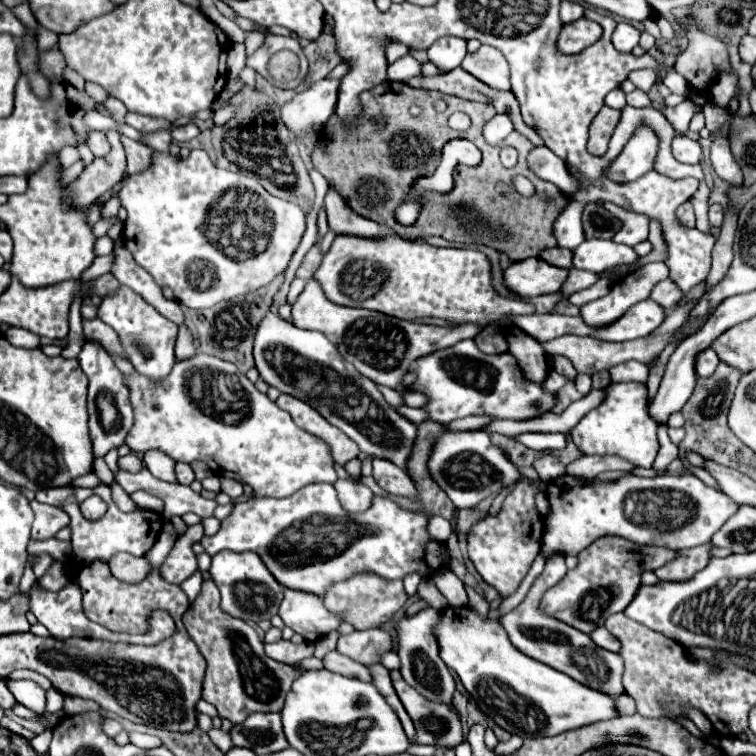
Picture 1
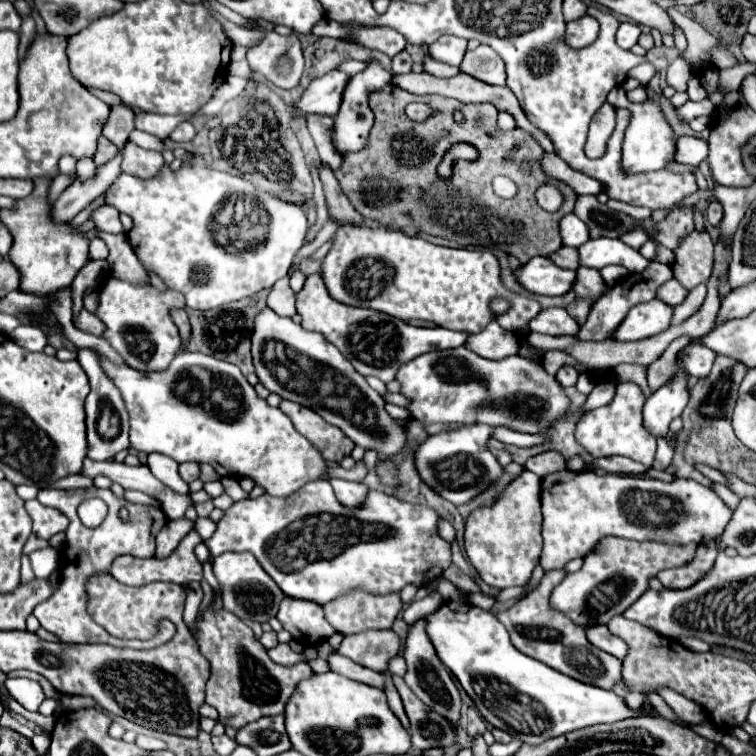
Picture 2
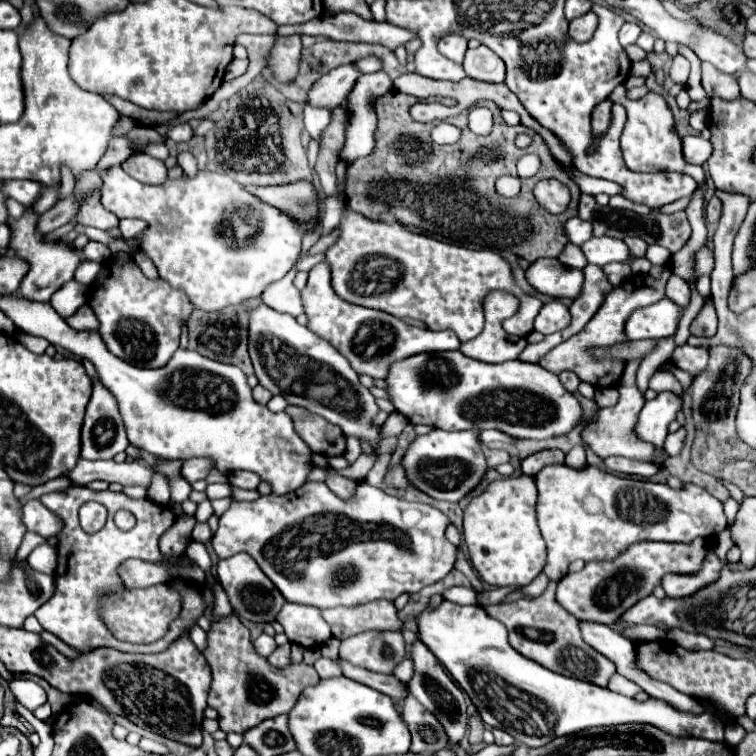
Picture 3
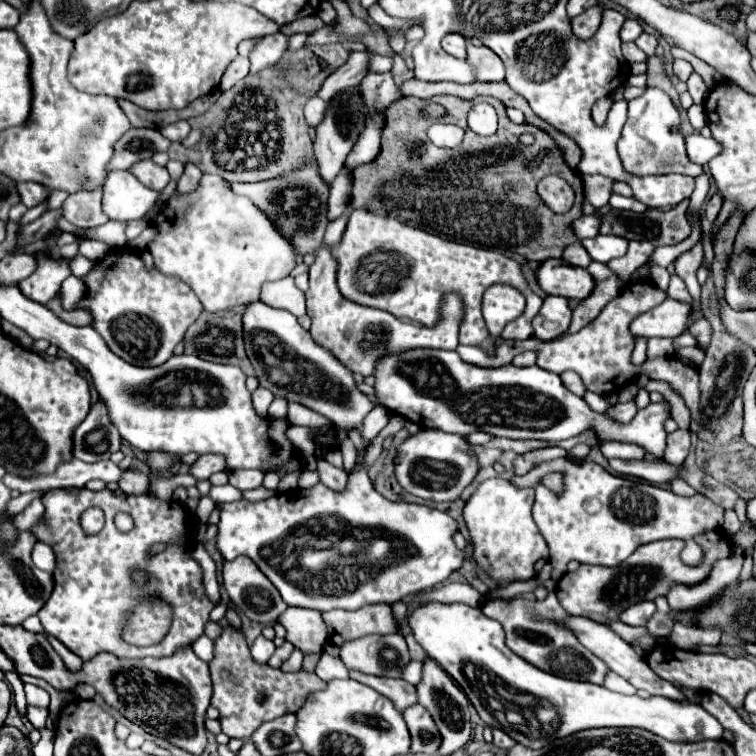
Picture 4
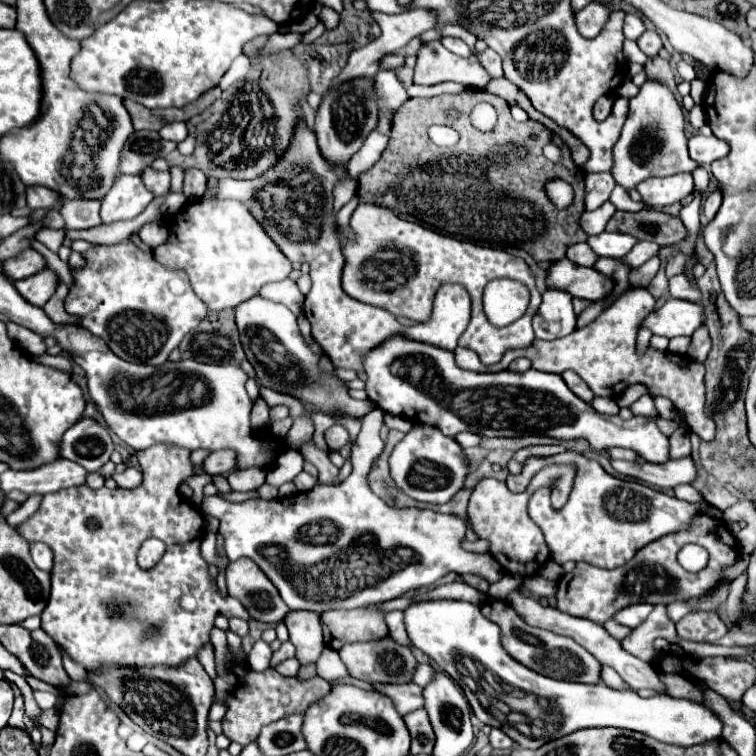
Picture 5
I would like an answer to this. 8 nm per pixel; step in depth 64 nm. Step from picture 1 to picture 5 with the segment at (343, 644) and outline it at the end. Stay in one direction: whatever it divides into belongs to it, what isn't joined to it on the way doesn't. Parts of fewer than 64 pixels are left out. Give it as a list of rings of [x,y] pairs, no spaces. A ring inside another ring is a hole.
[[[388,636],[382,638],[382,640],[344,644],[338,650],[338,654],[340,654],[342,662],[346,664],[350,676],[358,678],[358,680],[364,680],[364,682],[390,682],[390,684],[394,684],[394,682],[410,682],[412,672],[414,672],[414,668],[418,664],[408,646],[402,646],[402,644],[394,642]]]

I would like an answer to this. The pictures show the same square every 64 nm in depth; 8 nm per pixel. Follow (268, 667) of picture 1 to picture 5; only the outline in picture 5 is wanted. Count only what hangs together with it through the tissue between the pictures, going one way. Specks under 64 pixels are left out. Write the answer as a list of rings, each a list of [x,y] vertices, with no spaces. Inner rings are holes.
[[[228,648],[224,666],[226,666],[224,674],[216,676],[216,680],[214,680],[216,702],[226,706],[226,714],[222,718],[224,734],[232,742],[238,742],[242,746],[256,740],[262,726],[266,726],[270,722],[276,722],[276,720],[280,720],[288,714],[294,714],[294,712],[302,714],[312,702],[316,702],[316,698],[322,698],[330,690],[330,684],[320,676],[300,680],[296,676],[282,676],[272,668],[268,668],[264,672],[256,672],[246,664],[246,654],[240,654],[240,656],[232,654],[230,648]],[[222,678],[236,678],[236,680],[234,680],[232,686],[224,688]]]

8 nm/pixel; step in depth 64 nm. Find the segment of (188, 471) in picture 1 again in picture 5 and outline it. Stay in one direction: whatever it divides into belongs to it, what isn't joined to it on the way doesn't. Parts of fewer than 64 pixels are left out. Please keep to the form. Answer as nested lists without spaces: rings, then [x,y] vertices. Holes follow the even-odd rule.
[[[212,452],[210,456],[206,456],[206,460],[202,462],[202,472],[204,474],[224,474],[224,472],[232,472],[236,468],[236,460],[232,452]]]

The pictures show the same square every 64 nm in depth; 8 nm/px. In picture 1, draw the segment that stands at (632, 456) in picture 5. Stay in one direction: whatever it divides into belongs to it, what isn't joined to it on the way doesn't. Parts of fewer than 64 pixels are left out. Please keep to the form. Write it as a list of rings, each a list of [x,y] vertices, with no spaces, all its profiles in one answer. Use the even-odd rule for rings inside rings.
[[[622,382],[622,384],[608,384],[604,388],[604,400],[590,410],[570,432],[572,442],[584,454],[608,454],[620,456],[634,466],[652,468],[652,462],[660,450],[658,444],[658,424],[648,416],[648,388],[640,382]]]

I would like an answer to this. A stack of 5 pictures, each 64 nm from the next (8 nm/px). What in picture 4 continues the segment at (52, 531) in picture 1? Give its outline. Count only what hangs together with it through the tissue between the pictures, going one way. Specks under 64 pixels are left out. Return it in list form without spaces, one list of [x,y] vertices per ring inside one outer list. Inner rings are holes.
[[[32,500],[20,514],[16,514],[18,530],[32,530],[44,518],[44,504],[40,500]]]

